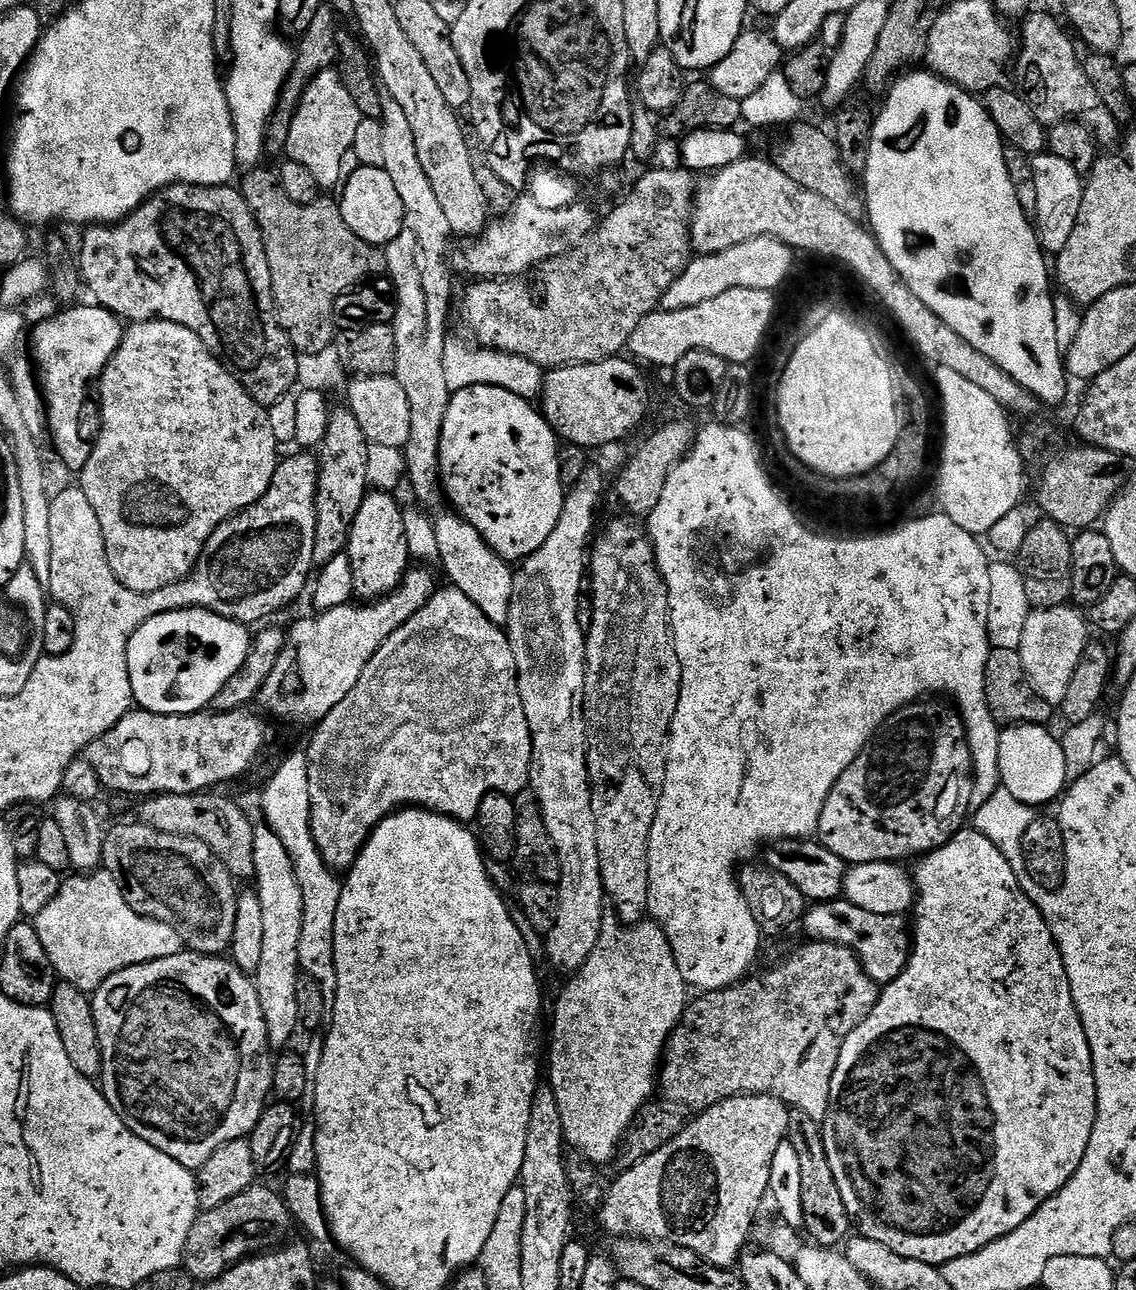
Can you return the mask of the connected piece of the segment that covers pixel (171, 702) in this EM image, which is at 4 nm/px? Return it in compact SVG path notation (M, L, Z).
M179 608L176 612L163 612L154 618L150 618L138 631L130 638L128 643L128 677L130 678L130 686L132 687L133 701L143 711L153 712L154 714L162 714L163 716L190 716L193 712L205 711L211 705L219 691L226 686L226 682L234 674L238 673L239 668L246 662L248 651L252 646L253 637L248 634L249 629L245 625L239 624L236 620L227 620L218 614L208 612L205 608Z

